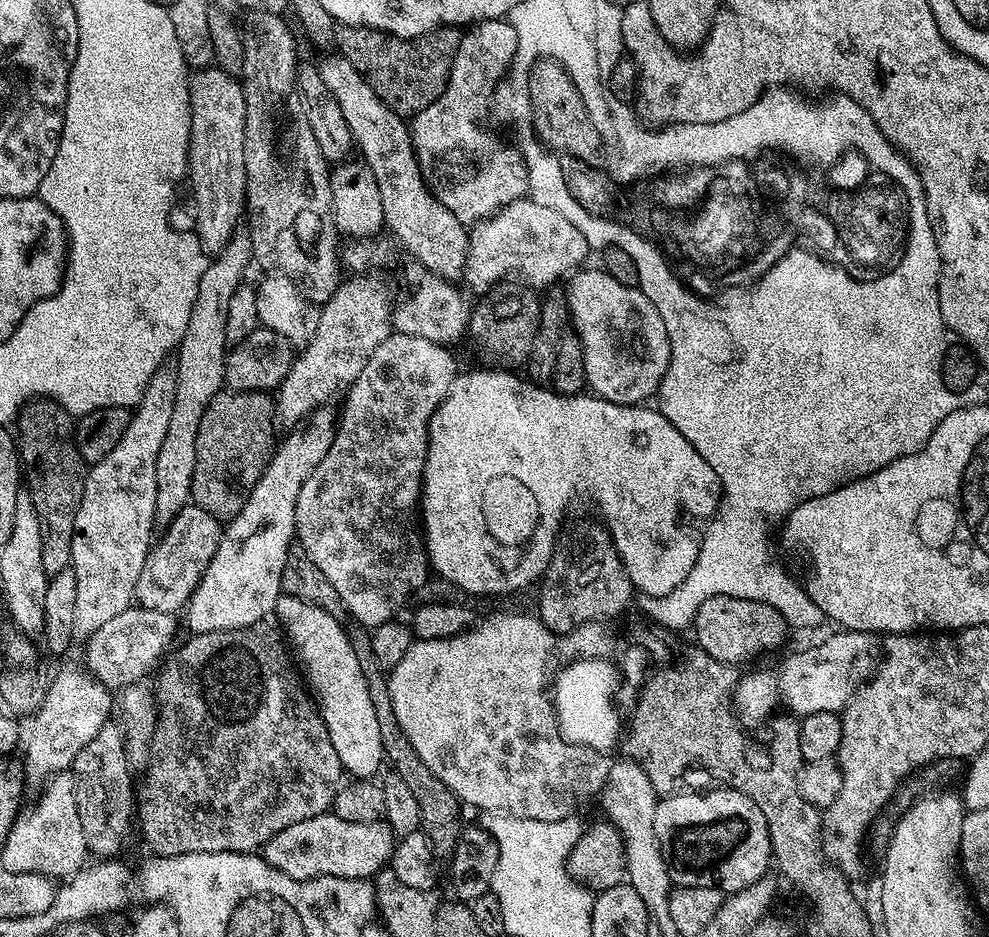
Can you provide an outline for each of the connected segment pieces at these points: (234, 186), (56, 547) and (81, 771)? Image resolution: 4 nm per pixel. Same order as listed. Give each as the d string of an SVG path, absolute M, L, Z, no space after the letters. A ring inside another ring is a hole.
M209 66L207 68L203 68L200 71L197 71L195 75L191 77L188 81L188 105L190 106L190 114L192 115L192 121L190 122L190 138L188 139L188 170L186 173L187 179L190 181L192 179L192 196L196 199L196 228L194 227L195 235L200 237L200 244L203 246L205 253L215 254L217 252L221 252L225 246L230 242L230 238L232 237L233 232L237 231L238 224L236 222L241 221L242 211L244 208L244 201L246 198L246 174L244 173L244 123L246 122L246 102L244 101L244 95L242 94L242 90L240 89L240 81L235 76L231 76L230 74L226 74L222 71L221 68L215 66Z
M37 398L20 409L14 421L20 431L20 460L24 463L24 480L37 513L41 531L39 552L44 571L55 574L72 563L72 517L75 516L82 490L86 465L74 445L74 420L60 404Z
M116 722L103 724L90 738L88 745L76 755L70 769L76 777L76 801L78 818L82 821L82 834L86 838L89 853L96 858L116 858L128 827L134 824L134 784L128 755L124 749L124 734Z

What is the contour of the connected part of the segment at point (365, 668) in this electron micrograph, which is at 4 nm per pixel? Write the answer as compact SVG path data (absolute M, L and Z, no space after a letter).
M352 626L347 629L348 641L356 647L358 662L362 666L362 678L366 678L366 690L370 690L370 702L374 705L374 714L378 717L378 730L382 733L382 746L384 747L385 761L393 772L398 773L404 782L410 786L410 791L417 799L420 807L419 831L430 840L433 846L444 844L445 853L450 854L456 849L456 843L462 831L460 824L460 811L462 805L456 799L455 794L425 766L422 758L410 746L406 734L402 734L402 728L394 718L394 708L390 702L388 682L385 673L381 672L375 664L374 654L371 653L371 638L369 629L363 626Z

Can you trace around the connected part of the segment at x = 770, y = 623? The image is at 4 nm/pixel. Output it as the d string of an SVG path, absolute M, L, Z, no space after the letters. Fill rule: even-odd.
M729 596L706 598L698 606L692 619L691 631L696 631L699 651L719 664L740 666L743 660L752 660L763 652L772 652L790 633L790 625L776 609L757 600L743 600Z

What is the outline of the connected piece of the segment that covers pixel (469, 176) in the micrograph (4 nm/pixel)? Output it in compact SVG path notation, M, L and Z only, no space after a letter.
M507 19L484 20L481 24L471 25L460 37L460 45L450 66L446 90L442 90L442 94L434 102L430 102L426 110L417 112L410 124L412 149L416 152L416 162L420 165L420 175L428 185L428 191L465 226L484 220L494 215L498 209L529 195L529 165L525 157L520 157L518 149L499 140L483 124L488 116L488 107L492 104L492 91L495 90L496 83L505 79L510 65L516 60L517 44L516 31Z

